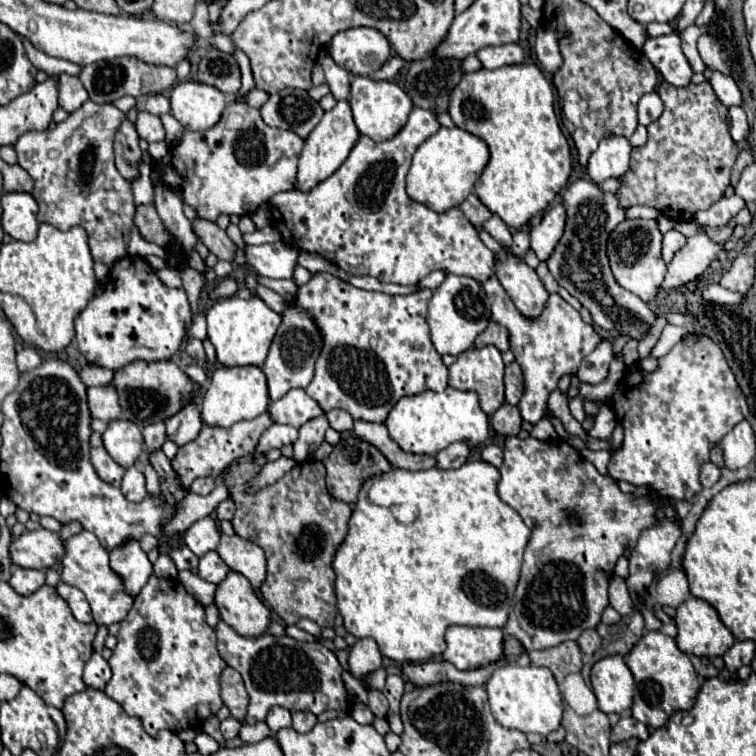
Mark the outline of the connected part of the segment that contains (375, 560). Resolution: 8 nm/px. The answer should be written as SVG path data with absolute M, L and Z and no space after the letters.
M479 460L479 462L465 462L457 470L429 468L429 470L421 470L421 472L409 472L409 470L393 468L391 472L369 478L363 484L363 488L359 492L359 500L353 508L353 516L349 520L349 534L343 540L343 544L339 546L335 560L333 560L333 570L337 574L337 584L335 584L337 608L343 616L345 630L349 634L355 634L355 638L367 638L367 636L373 638L379 644L381 654L395 662L425 662L425 660L439 656L443 652L443 634L453 624L489 626L489 628L503 628L507 624L509 608L511 608L515 586L519 580L523 550L529 542L531 530L525 526L521 516L499 498L497 480L499 480L499 470L495 466L491 466L489 462Z

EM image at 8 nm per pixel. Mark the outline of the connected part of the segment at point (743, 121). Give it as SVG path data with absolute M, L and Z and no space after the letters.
M733 106L729 108L729 134L733 140L745 140L749 134L749 126L747 126L747 118L741 106Z

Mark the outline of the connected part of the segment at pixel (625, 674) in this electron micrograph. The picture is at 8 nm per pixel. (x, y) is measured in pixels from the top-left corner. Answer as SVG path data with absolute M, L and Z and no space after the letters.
M621 656L601 658L591 670L591 686L605 714L623 714L633 704L635 680Z

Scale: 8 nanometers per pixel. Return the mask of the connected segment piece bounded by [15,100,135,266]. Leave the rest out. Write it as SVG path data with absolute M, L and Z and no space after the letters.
M87 100L77 112L71 112L65 122L57 124L55 128L47 128L43 132L25 132L15 144L19 166L27 170L35 182L33 198L39 204L37 220L49 222L59 230L69 230L71 226L85 228L93 260L103 262L107 266L127 256L127 244L135 216L133 190L129 182L117 172L113 160L113 136L123 120L125 112L121 112L113 104L95 104Z

